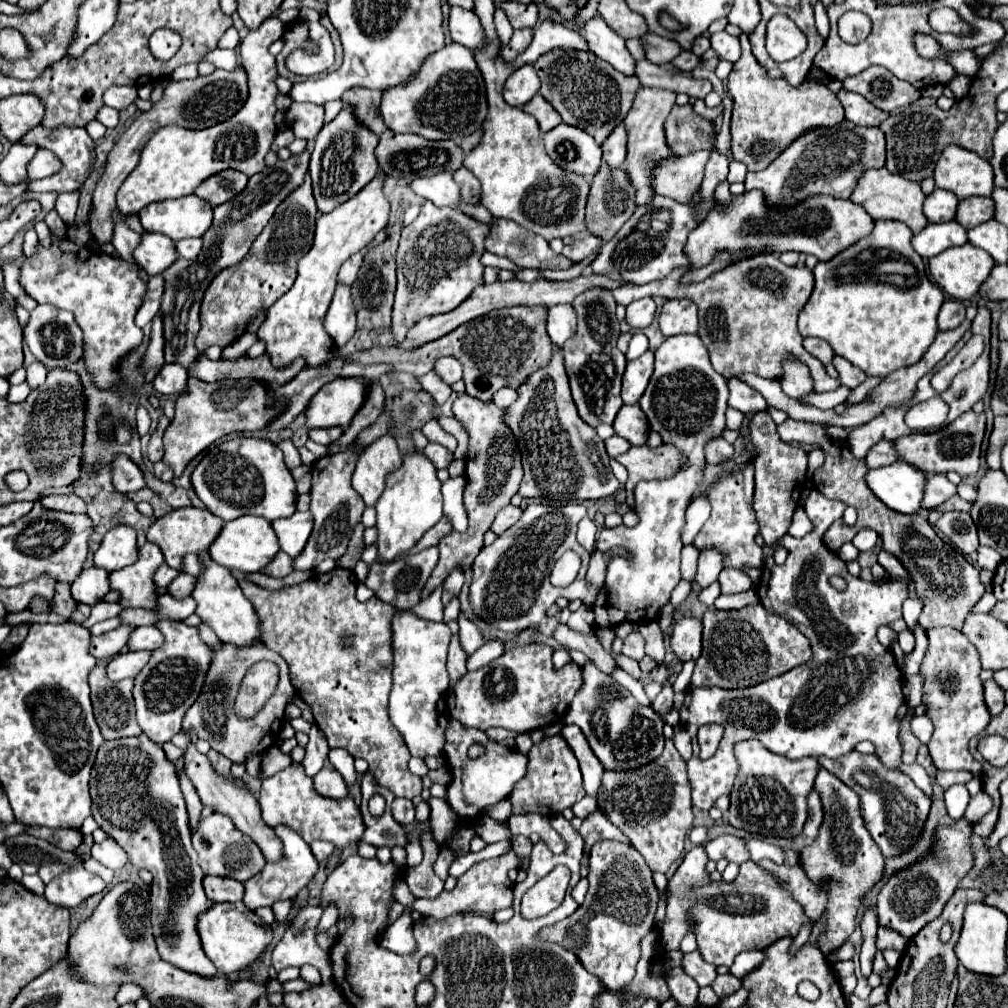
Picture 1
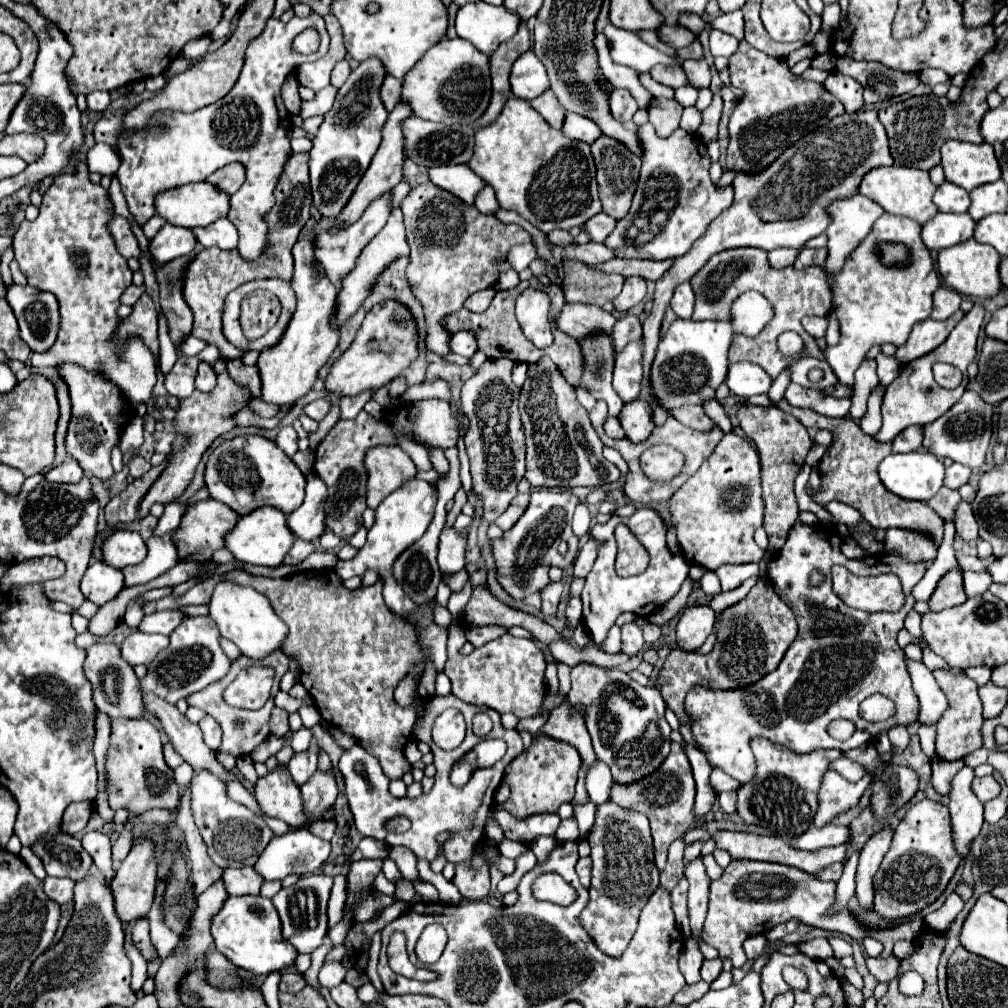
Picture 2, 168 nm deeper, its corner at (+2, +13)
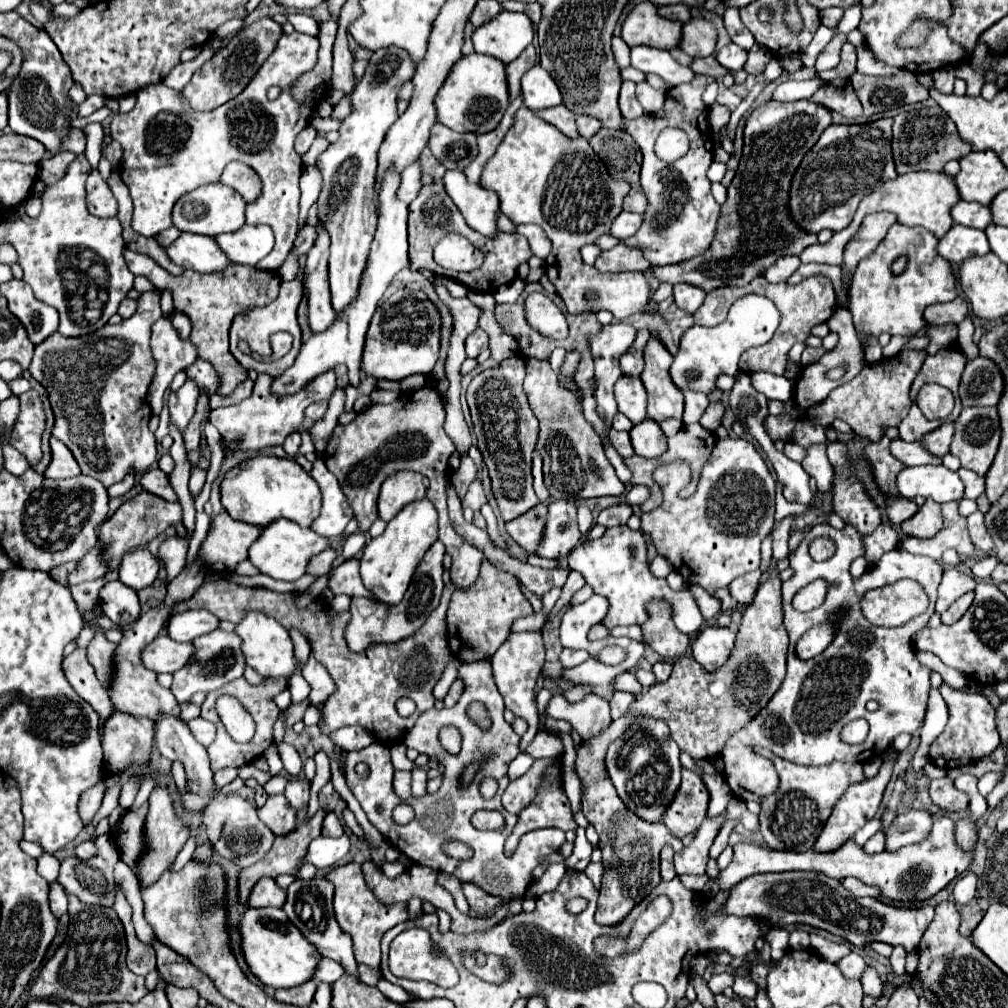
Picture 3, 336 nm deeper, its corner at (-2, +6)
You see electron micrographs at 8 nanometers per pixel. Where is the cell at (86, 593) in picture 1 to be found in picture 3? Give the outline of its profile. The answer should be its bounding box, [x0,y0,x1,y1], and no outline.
[99,579,139,627]

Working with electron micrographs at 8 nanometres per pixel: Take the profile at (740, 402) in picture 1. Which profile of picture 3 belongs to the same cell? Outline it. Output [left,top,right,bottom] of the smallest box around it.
[751,373,793,401]

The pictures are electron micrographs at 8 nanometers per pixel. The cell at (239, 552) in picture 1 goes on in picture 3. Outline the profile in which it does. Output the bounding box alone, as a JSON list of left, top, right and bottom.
[249,519,329,581]

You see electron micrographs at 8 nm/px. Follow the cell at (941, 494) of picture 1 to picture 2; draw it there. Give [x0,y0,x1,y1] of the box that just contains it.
[945,464,971,490]

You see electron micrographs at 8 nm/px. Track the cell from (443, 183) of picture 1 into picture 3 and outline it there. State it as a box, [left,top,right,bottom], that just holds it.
[443,171,499,237]

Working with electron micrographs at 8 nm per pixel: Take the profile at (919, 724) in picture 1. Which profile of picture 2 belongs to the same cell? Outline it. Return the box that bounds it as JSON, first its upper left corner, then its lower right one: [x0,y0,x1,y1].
[919,726,935,758]

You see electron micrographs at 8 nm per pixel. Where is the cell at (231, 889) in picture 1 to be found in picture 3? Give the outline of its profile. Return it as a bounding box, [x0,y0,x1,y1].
[249,877,285,907]

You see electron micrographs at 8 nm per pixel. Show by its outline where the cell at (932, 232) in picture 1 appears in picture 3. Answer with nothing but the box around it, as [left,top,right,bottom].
[937,225,989,263]

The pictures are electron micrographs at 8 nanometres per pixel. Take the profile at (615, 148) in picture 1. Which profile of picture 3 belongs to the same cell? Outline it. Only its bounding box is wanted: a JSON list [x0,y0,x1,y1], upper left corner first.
[619,81,645,119]

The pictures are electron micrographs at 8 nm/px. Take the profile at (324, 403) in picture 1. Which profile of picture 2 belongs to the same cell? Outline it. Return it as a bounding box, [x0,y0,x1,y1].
[327,300,419,398]

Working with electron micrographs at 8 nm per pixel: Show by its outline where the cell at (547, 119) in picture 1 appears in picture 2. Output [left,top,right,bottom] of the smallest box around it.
[529,90,565,130]

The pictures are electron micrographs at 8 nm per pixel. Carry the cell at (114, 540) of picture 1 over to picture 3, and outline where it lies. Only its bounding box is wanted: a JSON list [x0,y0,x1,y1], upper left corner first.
[119,547,159,591]

